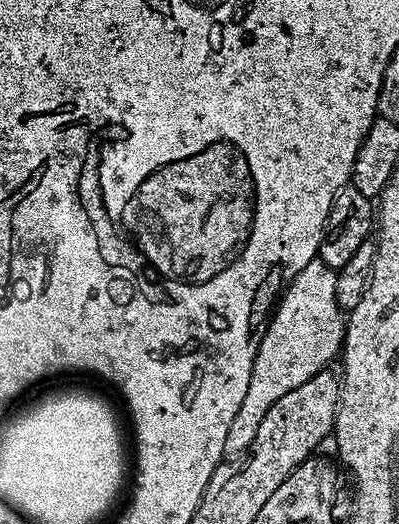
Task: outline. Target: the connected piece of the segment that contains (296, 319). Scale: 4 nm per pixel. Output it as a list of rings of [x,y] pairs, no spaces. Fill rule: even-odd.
[[[316,258],[285,285],[261,333],[252,376],[248,382],[248,394],[244,394],[244,402],[240,402],[240,410],[236,410],[232,426],[228,426],[223,457],[241,457],[249,453],[250,444],[256,438],[256,426],[260,426],[264,414],[268,414],[272,402],[284,398],[288,390],[304,386],[308,378],[323,371],[329,365],[326,363],[341,353],[342,342],[346,339],[346,321],[335,299],[336,280],[335,269]]]

